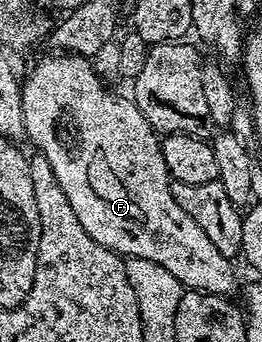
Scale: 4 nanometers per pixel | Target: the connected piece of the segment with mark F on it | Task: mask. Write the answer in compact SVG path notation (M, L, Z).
M53 55L45 57L21 81L23 99L23 123L25 137L33 140L40 156L45 157L71 203L71 211L83 223L83 231L112 253L120 253L122 258L138 257L159 263L166 271L171 271L175 279L186 290L198 293L232 294L237 285L230 258L219 255L215 243L207 239L199 223L175 203L171 195L167 163L161 154L158 134L143 119L139 107L128 96L120 97L112 93L110 86L101 80L94 62L87 57L76 55Z

